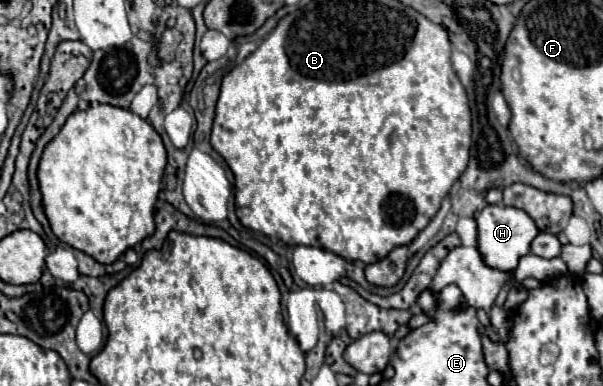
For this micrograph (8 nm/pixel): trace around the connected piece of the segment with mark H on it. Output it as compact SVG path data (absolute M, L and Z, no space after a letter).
M503 204L485 206L479 212L479 216L475 216L475 220L479 228L477 248L481 252L481 258L489 268L495 268L501 272L515 270L519 260L531 252L531 242L539 234L539 228L531 220L531 216L527 216L527 212L519 212L517 208L507 208Z

